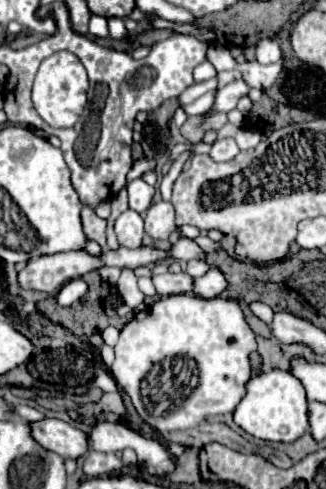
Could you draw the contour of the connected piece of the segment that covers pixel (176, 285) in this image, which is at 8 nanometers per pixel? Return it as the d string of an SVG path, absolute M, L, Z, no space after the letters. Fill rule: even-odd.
M166 272L166 274L160 274L160 276L154 276L152 278L154 286L156 286L156 292L160 296L172 296L172 294L190 294L192 288L194 288L194 280L190 274L186 272L178 272L178 274L172 274L172 272Z

